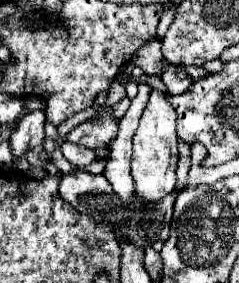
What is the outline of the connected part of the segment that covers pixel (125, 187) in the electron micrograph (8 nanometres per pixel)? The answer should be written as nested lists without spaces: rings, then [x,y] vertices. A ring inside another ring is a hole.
[[[139,85],[137,97],[131,101],[131,107],[127,109],[125,117],[119,121],[119,135],[109,147],[109,157],[107,157],[107,165],[103,171],[107,181],[113,185],[113,191],[117,191],[117,195],[123,201],[127,201],[135,189],[135,183],[131,179],[131,167],[129,167],[131,165],[131,141],[133,141],[133,133],[139,123],[139,117],[147,105],[149,91],[151,91],[149,85]]]

